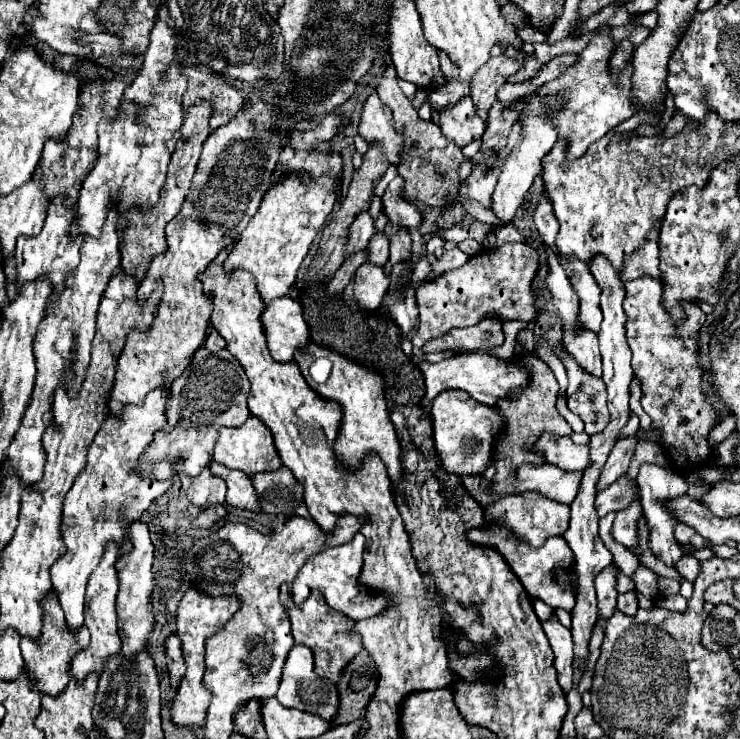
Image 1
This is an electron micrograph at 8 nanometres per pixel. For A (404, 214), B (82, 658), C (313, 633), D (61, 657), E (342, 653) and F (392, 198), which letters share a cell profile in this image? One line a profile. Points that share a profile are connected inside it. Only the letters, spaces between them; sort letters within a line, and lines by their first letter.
A F
B
C E
D

